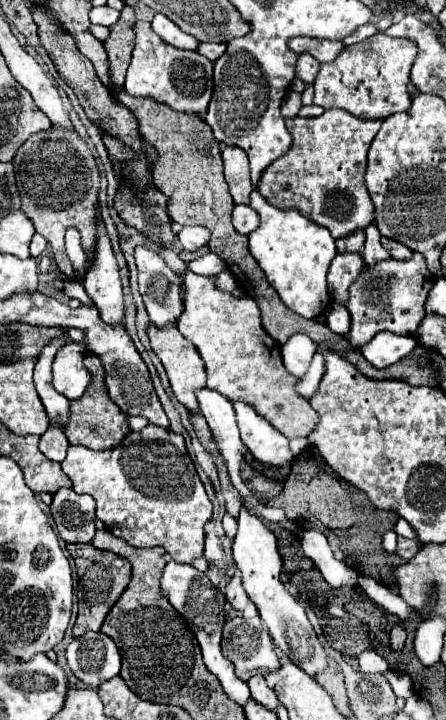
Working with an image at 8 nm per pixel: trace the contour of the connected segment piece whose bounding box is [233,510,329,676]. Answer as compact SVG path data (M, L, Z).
M241 510L239 518L239 530L233 540L233 558L235 566L241 570L243 576L243 588L251 602L257 606L261 620L265 622L273 642L297 664L301 670L305 670L309 676L315 676L323 670L327 670L327 654L323 646L317 640L317 634L313 632L311 622L307 620L307 614L303 606L285 590L281 584L281 556L277 550L277 538L273 530L269 530L261 518L249 514L247 510Z

